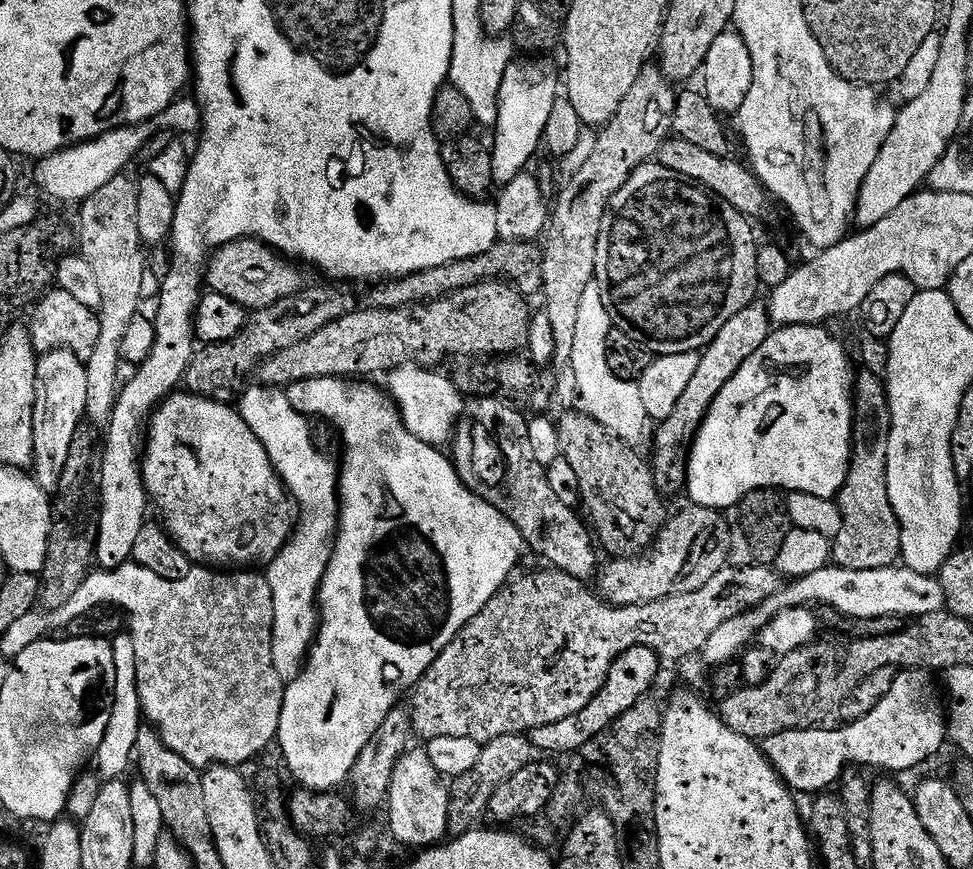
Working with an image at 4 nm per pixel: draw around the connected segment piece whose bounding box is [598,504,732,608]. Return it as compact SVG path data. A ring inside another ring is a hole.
M684 504L684 507L673 517L671 515L664 522L654 541L654 546L649 547L643 554L632 554L627 558L612 558L605 568L603 565L598 576L598 585L600 584L601 588L599 591L603 599L617 608L625 608L631 604L649 604L651 600L661 600L700 590L729 563L728 556L732 546L721 518L723 517L715 510Z

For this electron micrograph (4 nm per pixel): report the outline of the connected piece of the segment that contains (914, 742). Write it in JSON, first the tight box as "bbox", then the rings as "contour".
{"bbox":[761,669,947,795],"contour":[[[901,669],[894,680],[892,686],[890,686],[890,691],[886,694],[886,697],[882,698],[881,702],[878,702],[878,706],[866,714],[865,718],[860,718],[858,720],[849,721],[847,724],[841,725],[842,728],[836,728],[834,730],[826,730],[827,727],[817,726],[815,728],[803,728],[802,730],[788,730],[782,731],[780,734],[770,735],[765,740],[761,741],[761,748],[764,752],[764,756],[767,757],[768,761],[774,766],[776,772],[779,774],[781,780],[795,793],[801,794],[800,792],[806,792],[810,795],[820,794],[827,791],[828,786],[832,787],[839,781],[840,777],[844,774],[847,766],[861,766],[867,768],[866,766],[872,766],[874,768],[882,768],[884,770],[892,770],[894,772],[902,772],[904,770],[910,770],[934,757],[942,748],[943,744],[947,743],[947,717],[944,709],[944,704],[940,695],[933,684],[934,680],[932,678],[933,673],[927,669]]]}

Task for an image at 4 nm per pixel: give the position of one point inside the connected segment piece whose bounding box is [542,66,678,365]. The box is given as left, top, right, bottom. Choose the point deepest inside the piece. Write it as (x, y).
(633, 135)

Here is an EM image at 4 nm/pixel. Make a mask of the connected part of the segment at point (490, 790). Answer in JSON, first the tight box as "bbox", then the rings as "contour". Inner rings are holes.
{"bbox":[448,732,538,837],"contour":[[[515,732],[514,734],[502,734],[502,738],[494,738],[487,741],[481,747],[480,757],[475,763],[474,768],[453,779],[450,784],[450,795],[448,798],[448,830],[453,837],[462,835],[473,827],[472,824],[481,815],[482,817],[488,811],[488,799],[522,766],[530,766],[536,763],[538,753],[531,739],[527,735]]]}

